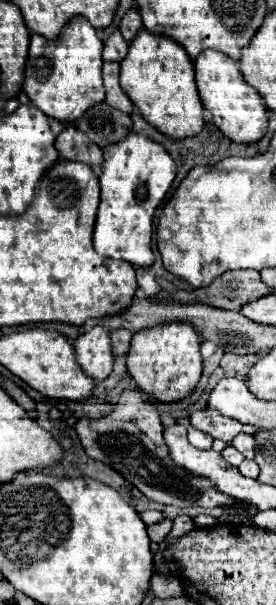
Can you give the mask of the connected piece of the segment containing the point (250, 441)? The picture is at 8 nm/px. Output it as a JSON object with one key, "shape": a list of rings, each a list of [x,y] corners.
{"shape":[[[240,433],[232,439],[232,445],[246,457],[246,459],[254,459],[254,437],[248,433]]]}

